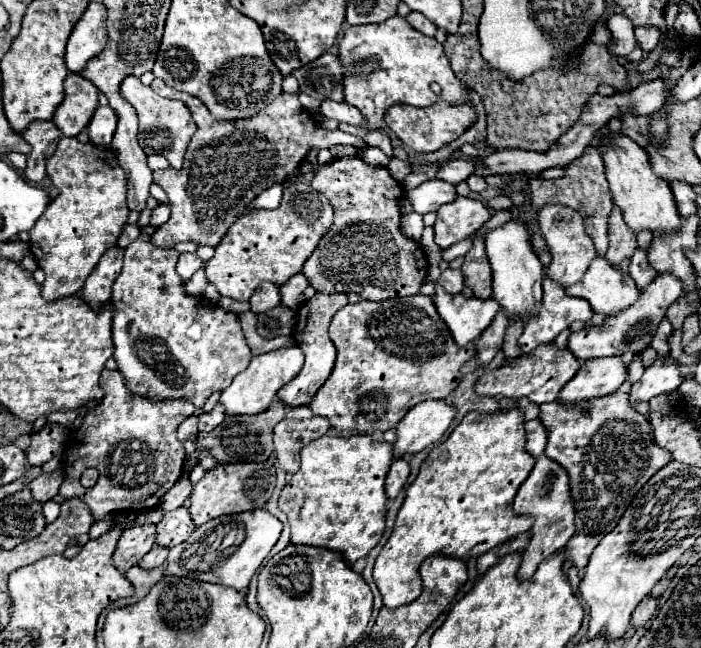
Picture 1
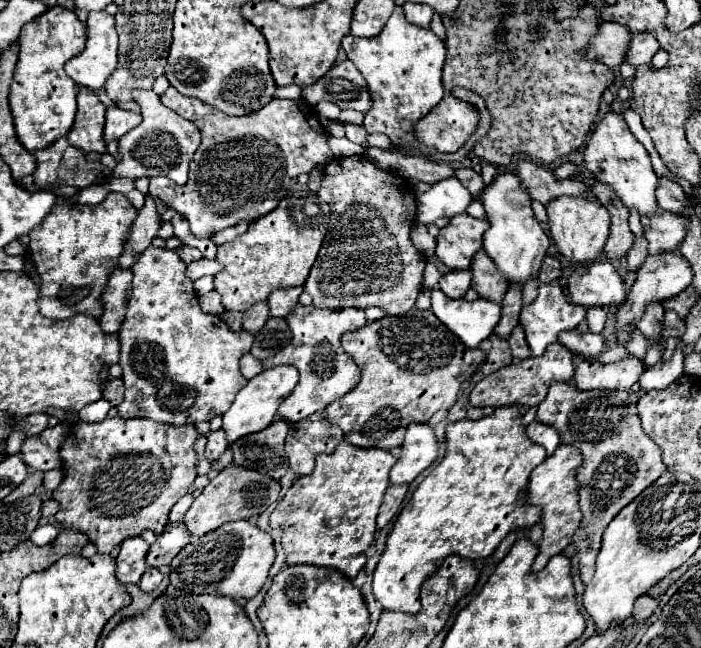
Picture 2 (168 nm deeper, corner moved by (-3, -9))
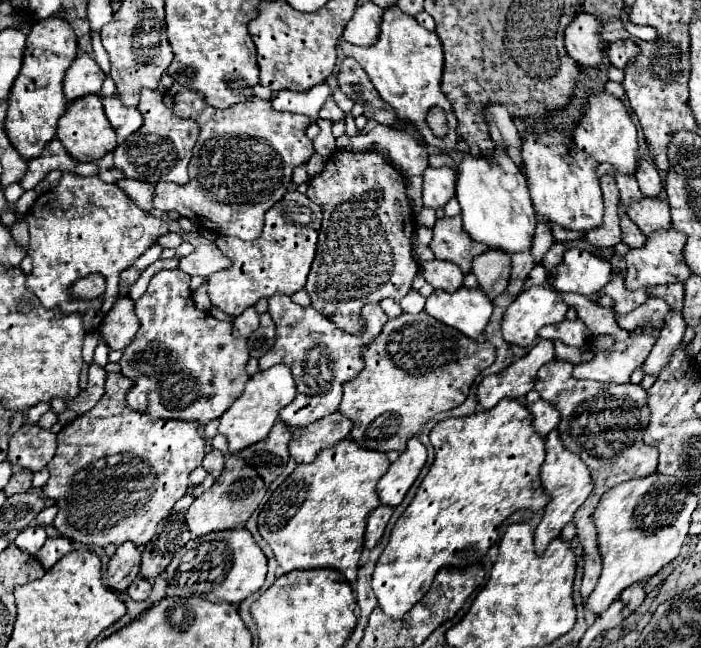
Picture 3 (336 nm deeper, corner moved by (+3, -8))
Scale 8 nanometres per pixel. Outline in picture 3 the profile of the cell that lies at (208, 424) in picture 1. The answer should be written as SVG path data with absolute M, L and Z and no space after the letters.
M211 450L205 458L203 458L203 468L213 476L217 478L223 470L223 464L225 464L225 456L219 452L219 450Z

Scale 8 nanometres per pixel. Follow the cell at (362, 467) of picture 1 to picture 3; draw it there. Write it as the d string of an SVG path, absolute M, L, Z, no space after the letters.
M351 440L319 452L311 464L299 464L259 512L259 534L271 546L283 572L321 566L335 568L353 582L367 518L379 506L375 484L387 468L387 454L365 450Z

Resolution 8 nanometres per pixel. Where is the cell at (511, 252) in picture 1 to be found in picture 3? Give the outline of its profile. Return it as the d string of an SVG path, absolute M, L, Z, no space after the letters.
M495 146L491 156L465 154L457 168L457 200L461 204L461 218L465 232L489 248L503 250L507 254L525 252L531 248L537 214L527 192L525 174L507 156L507 146Z

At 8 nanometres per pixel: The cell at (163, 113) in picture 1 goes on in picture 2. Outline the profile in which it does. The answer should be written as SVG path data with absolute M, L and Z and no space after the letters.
M133 89L133 99L141 107L143 121L135 129L131 129L125 137L121 137L121 141L117 145L121 159L119 159L117 167L113 169L113 175L129 177L129 179L165 175L165 177L173 179L175 183L185 185L189 161L201 143L197 125L189 119L181 119L175 111L165 107L153 91Z

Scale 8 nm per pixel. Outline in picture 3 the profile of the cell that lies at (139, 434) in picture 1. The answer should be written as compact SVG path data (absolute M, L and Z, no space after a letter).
M109 374L109 376L107 376L107 384L105 384L105 394L103 394L103 398L101 398L89 412L77 416L71 424L63 426L63 430L57 434L57 450L55 450L53 460L47 464L51 476L49 476L47 484L43 486L43 494L45 494L47 498L53 498L53 500L57 502L57 506L59 506L59 514L57 514L57 518L55 518L55 528L61 532L61 536L71 538L71 540L77 542L77 544L85 544L85 546L103 546L103 548L105 548L107 544L121 546L123 542L133 542L133 544L137 544L137 546L147 544L147 542L151 540L151 536L153 536L155 526L159 524L159 520L161 520L163 516L167 516L167 514L173 510L175 502L187 494L187 488L189 488L187 478L189 478L189 474L191 474L197 466L201 466L201 462L203 462L203 456L205 456L205 440L203 440L201 434L197 432L199 424L195 424L195 422L183 422L183 420L157 420L157 422L149 422L147 418L143 418L143 414L139 414L139 412L135 412L135 410L131 410L131 408L127 406L125 394L127 394L129 388L131 388L131 380L127 380L123 374Z

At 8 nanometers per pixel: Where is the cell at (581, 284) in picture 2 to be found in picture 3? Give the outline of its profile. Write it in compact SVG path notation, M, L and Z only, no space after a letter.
M569 248L557 264L555 272L549 272L549 286L557 292L573 292L591 296L601 292L611 278L611 264L593 252Z

